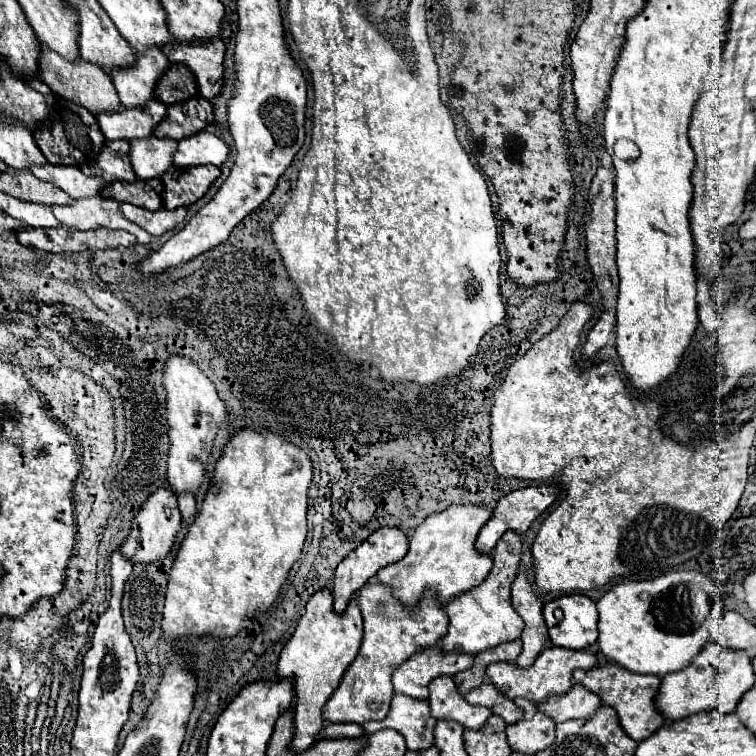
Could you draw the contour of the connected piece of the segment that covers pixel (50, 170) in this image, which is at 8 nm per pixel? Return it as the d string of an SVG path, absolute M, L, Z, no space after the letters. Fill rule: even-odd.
M44 163L44 165L32 165L30 171L38 179L54 183L62 191L66 191L72 199L78 199L82 195L98 195L100 189L106 185L104 179L88 177L76 165L74 167L66 167L66 165Z

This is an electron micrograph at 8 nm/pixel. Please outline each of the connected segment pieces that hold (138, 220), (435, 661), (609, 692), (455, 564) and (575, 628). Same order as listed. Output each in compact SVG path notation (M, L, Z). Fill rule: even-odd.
M120 203L120 211L128 221L140 225L142 229L146 229L154 237L158 237L158 235L166 233L168 229L176 227L186 217L186 207L178 207L174 211L164 209L164 207L156 209L156 211L148 211L148 209L138 207L138 205Z
M438 647L424 649L394 671L392 675L394 693L402 693L412 699L426 701L428 683L432 679L440 675L454 677L456 673L470 669L472 661L474 661L472 655L446 655Z
M608 663L590 671L574 671L574 681L596 693L604 705L610 705L618 713L622 729L634 741L648 739L648 735L658 731L658 727L664 723L662 715L654 707L654 695L660 687L660 677L656 675L634 675L630 671L622 671L622 667L614 663Z
M458 505L448 507L448 511L430 515L422 525L416 527L406 557L388 567L382 567L376 573L376 581L388 585L392 595L406 609L414 609L424 597L426 589L434 589L436 599L446 605L450 599L454 599L454 595L478 587L492 569L492 557L480 555L474 549L474 543L490 515L492 511L482 505Z
M566 595L544 605L544 621L552 645L586 649L598 637L596 605L586 595Z

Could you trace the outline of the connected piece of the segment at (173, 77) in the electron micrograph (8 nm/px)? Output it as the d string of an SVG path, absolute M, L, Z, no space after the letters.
M168 65L166 73L158 79L156 89L154 89L156 97L170 105L170 103L178 103L178 99L190 99L190 95L198 93L196 87L196 79L190 73L190 69L186 65Z

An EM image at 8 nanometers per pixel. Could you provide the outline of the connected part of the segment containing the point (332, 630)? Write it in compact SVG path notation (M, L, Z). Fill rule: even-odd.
M328 589L312 595L306 603L306 613L296 625L296 631L288 645L280 653L278 677L292 679L294 685L294 737L290 751L304 753L318 739L338 739L338 737L362 737L366 731L356 723L326 723L322 719L322 707L338 687L346 667L356 659L362 639L362 615L352 599L344 613L336 615L332 609L332 595Z

